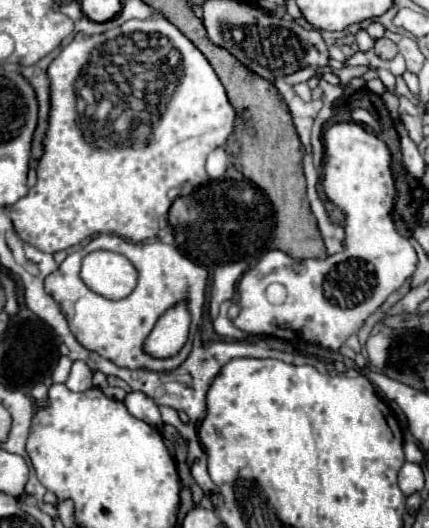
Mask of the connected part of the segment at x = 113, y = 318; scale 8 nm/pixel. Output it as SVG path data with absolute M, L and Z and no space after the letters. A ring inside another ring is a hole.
M103 234L103 236L93 238L85 248L67 256L67 260L59 266L59 270L55 274L49 274L47 282L45 282L45 290L55 298L55 302L59 302L59 308L65 314L69 328L81 346L85 346L91 352L97 352L99 356L115 362L121 368L153 370L153 372L169 372L169 370L179 368L191 352L191 340L183 346L183 350L175 358L167 358L167 360L155 360L155 358L147 356L143 352L143 340L155 326L157 318L167 308L175 306L175 302L179 302L179 298L189 300L189 308L191 308L191 316L193 316L191 328L197 328L203 318L205 286L207 286L207 270L197 266L189 258L185 258L175 246L163 244L161 240L131 242L131 240L125 240L115 234ZM93 250L113 250L113 252L127 256L135 264L135 268L139 272L139 282L127 298L117 300L117 302L107 300L107 298L93 294L83 284L83 280L79 278L79 266L81 266L81 260Z

